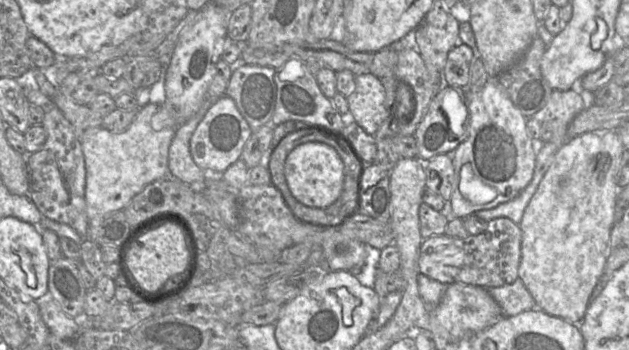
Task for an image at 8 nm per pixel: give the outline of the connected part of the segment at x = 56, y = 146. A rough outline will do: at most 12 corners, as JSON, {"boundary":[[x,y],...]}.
{"boundary":[[40,90],[43,147],[26,156],[28,196],[85,239],[85,159],[71,123]]}

